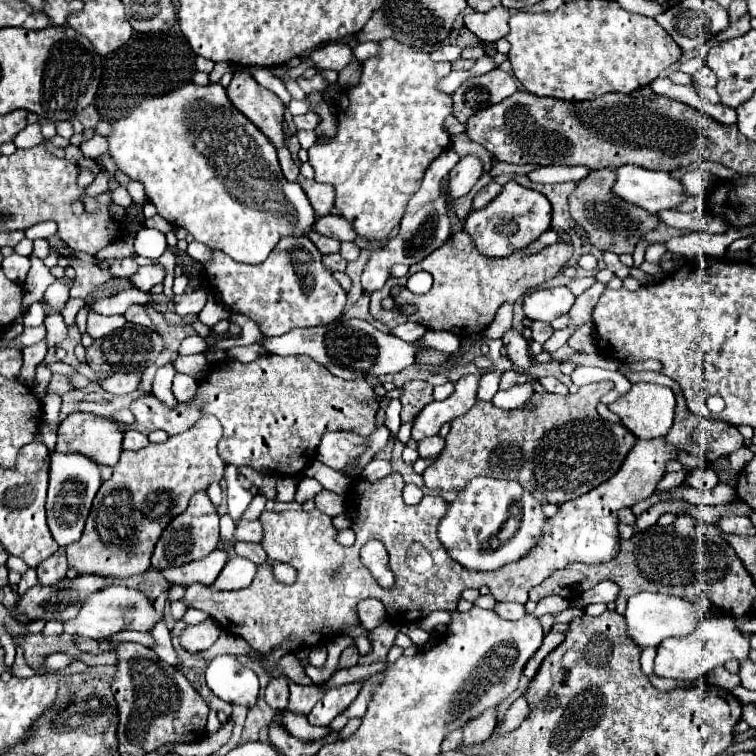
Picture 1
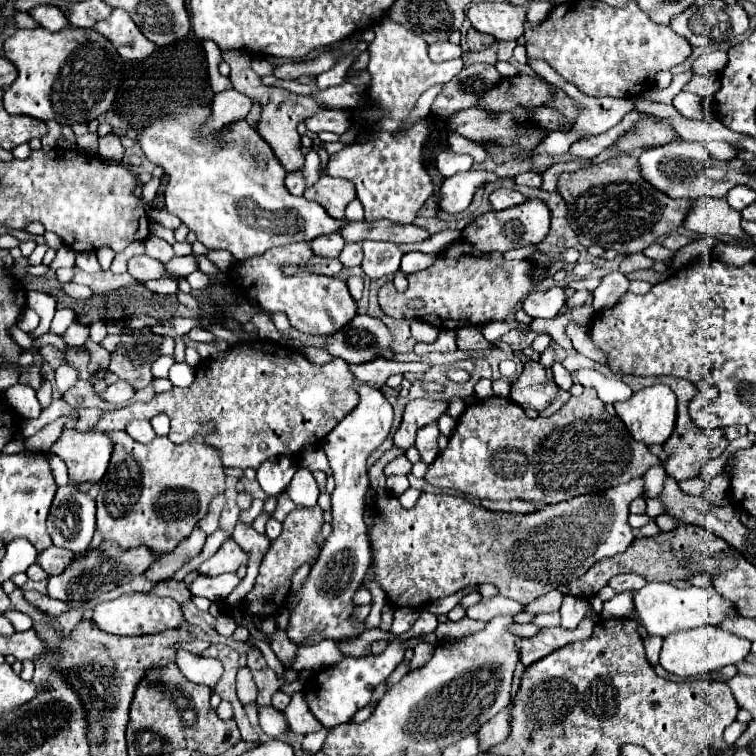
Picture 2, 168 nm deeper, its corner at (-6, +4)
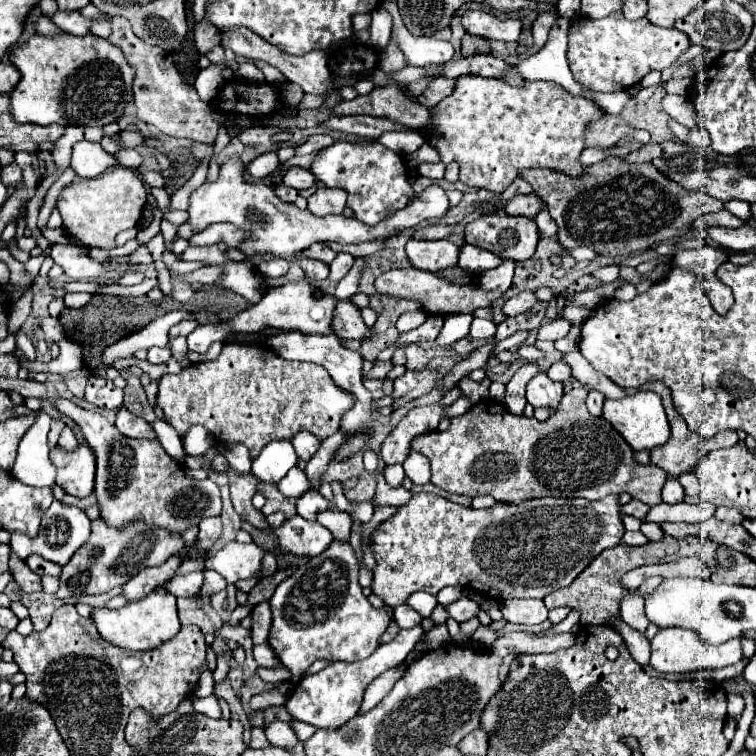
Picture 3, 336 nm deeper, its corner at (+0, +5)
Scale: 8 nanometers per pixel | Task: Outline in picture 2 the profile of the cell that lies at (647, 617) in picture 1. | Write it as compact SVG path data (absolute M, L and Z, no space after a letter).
M646 583L646 587L634 593L634 607L638 613L640 625L656 637L668 637L676 631L696 629L704 625L720 625L726 617L736 617L738 611L732 607L728 599L724 599L714 587L686 587L678 589L670 583Z

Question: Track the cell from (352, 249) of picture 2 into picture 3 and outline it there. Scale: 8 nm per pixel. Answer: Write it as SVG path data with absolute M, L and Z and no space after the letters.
M340 252L340 254L334 258L334 262L330 264L330 280L334 280L334 282L342 280L342 278L348 274L348 270L352 268L352 264L354 264L354 258L352 258L350 254Z

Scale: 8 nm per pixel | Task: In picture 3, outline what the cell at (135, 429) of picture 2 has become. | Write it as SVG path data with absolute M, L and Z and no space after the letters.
M120 408L120 410L118 410L116 428L118 428L124 436L128 436L128 438L138 438L138 440L142 440L142 438L154 440L154 438L156 438L154 428L152 428L146 420L142 420L142 418L134 416L132 412L128 412L126 408Z

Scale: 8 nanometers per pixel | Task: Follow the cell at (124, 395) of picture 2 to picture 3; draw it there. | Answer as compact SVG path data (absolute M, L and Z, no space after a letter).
M90 376L84 398L86 398L90 404L98 406L98 408L116 410L116 408L122 408L124 392L122 392L122 388L116 388L114 382L108 380L108 378Z

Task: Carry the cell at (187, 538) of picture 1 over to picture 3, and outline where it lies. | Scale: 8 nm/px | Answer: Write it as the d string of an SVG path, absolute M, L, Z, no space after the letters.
M178 556L168 558L164 564L156 566L156 568L146 568L142 572L138 572L136 576L132 576L124 586L122 586L122 594L128 602L138 602L140 598L144 598L146 594L154 592L158 586L162 586L166 580L170 580L174 576L174 572L180 568L182 560Z

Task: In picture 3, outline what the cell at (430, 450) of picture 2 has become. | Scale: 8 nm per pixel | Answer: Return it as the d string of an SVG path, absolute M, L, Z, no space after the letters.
M410 452L410 456L402 466L404 466L404 474L412 480L412 484L424 486L430 482L430 464L422 454Z

